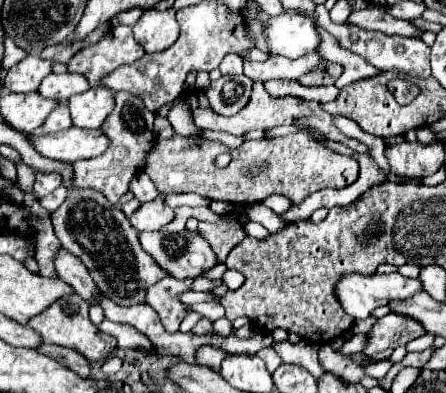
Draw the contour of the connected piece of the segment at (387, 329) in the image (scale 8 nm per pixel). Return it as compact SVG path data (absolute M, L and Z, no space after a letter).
M390 312L382 320L378 320L370 330L368 346L364 348L364 354L376 360L384 360L390 356L394 348L404 346L406 342L424 334L426 334L424 326L414 318Z

